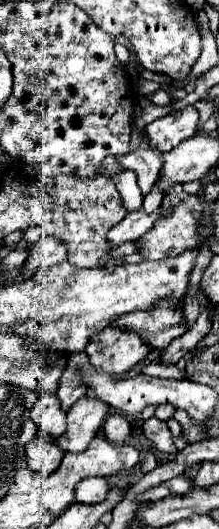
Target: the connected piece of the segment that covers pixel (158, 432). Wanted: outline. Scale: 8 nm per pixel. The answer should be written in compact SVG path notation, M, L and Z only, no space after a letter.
M158 417L146 419L146 421L144 421L144 437L150 439L150 441L158 447L158 451L176 453L174 439L172 439L172 433L168 431L166 421L160 421Z

